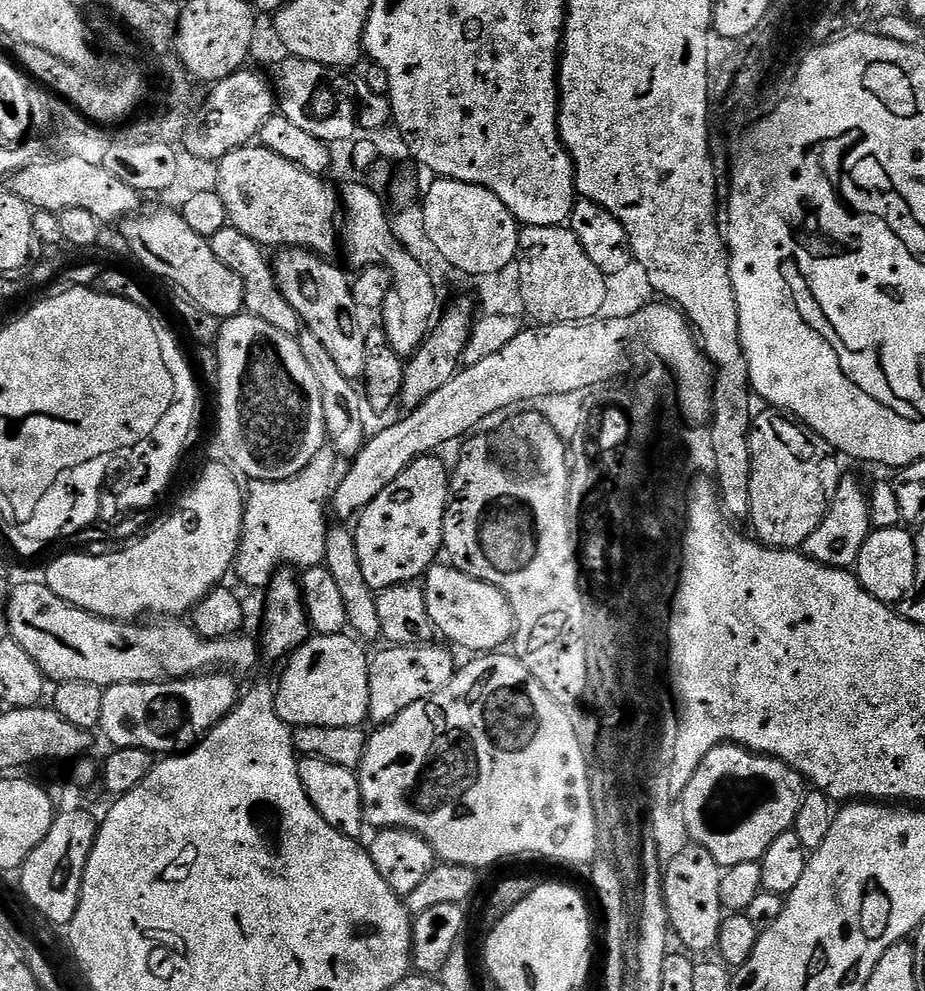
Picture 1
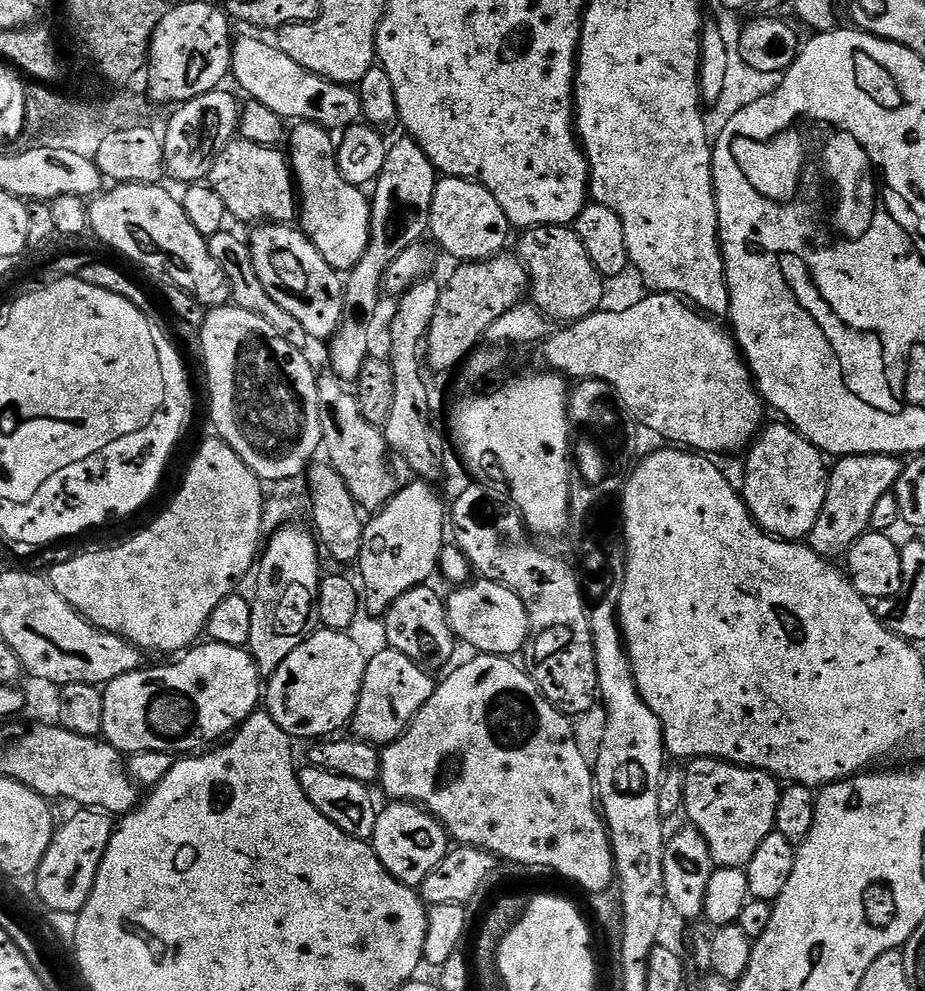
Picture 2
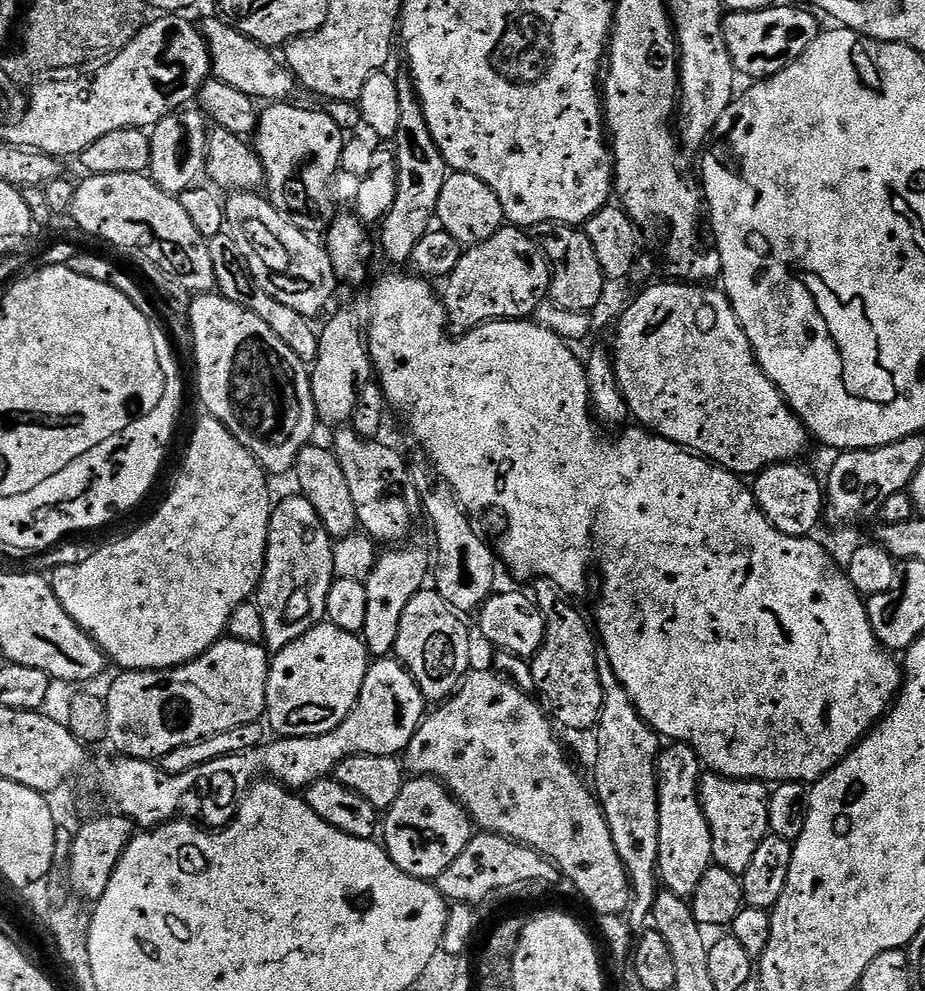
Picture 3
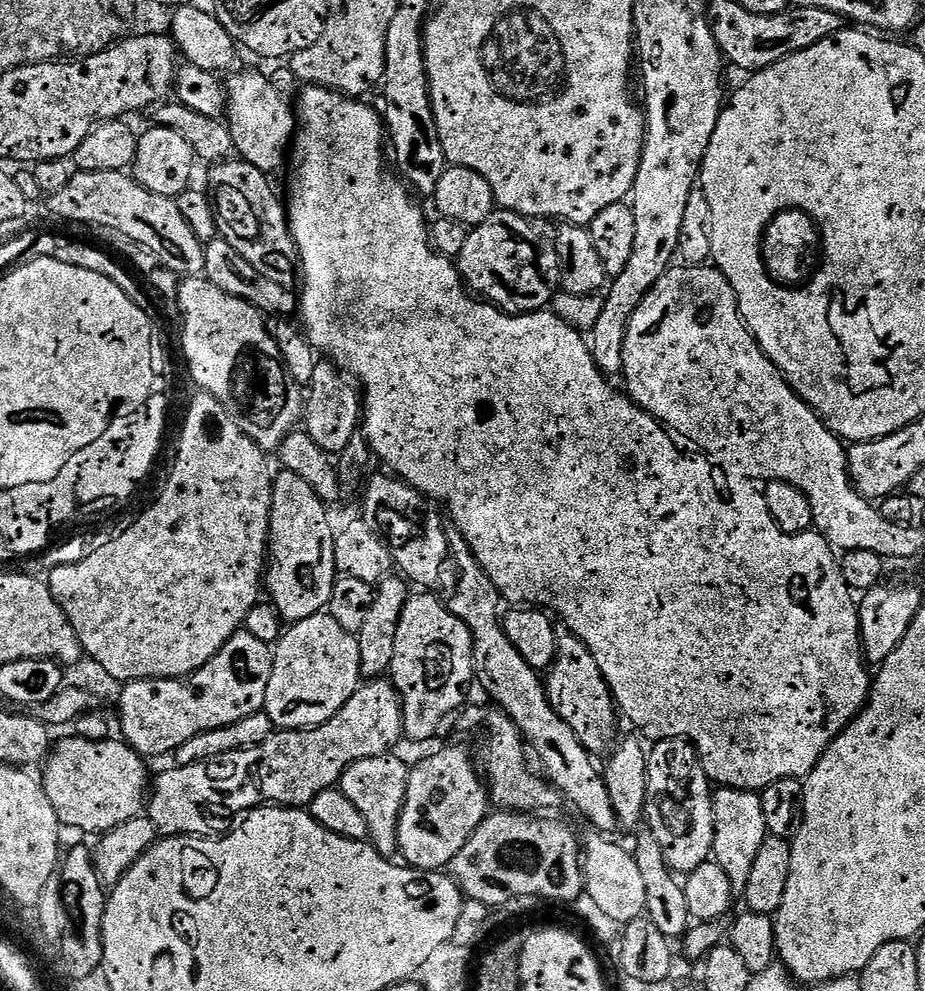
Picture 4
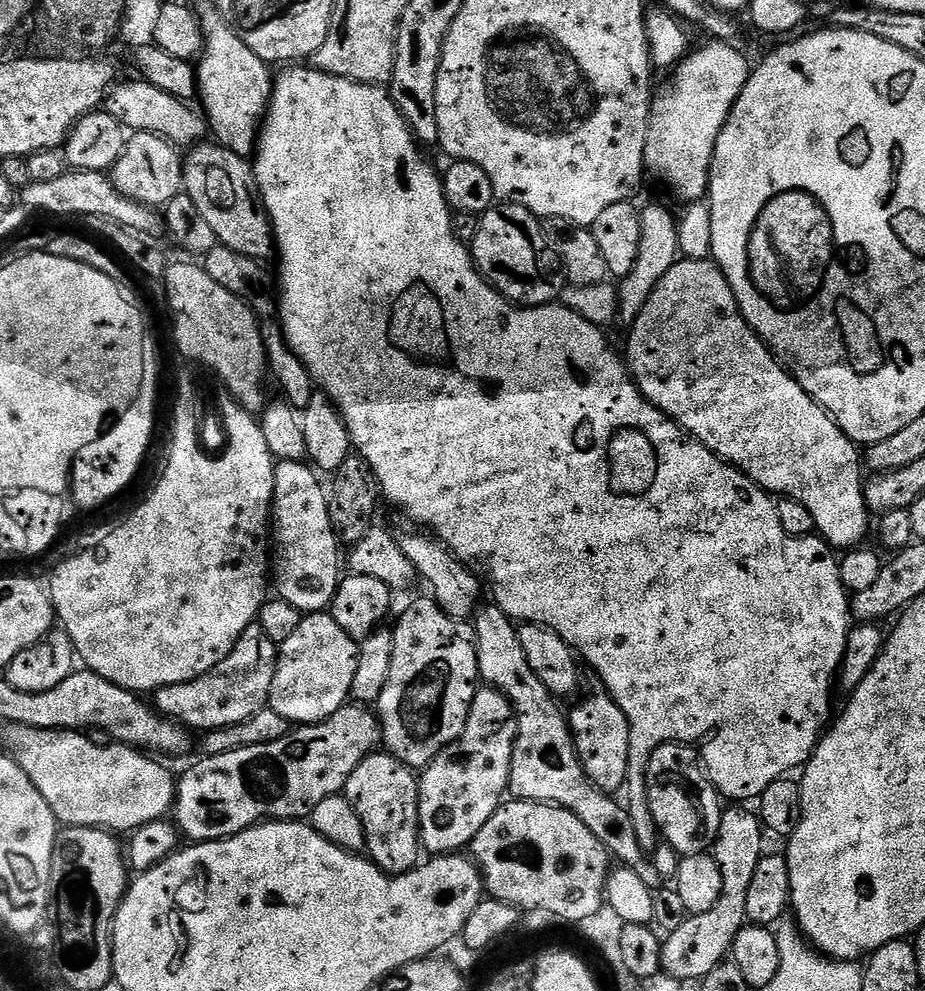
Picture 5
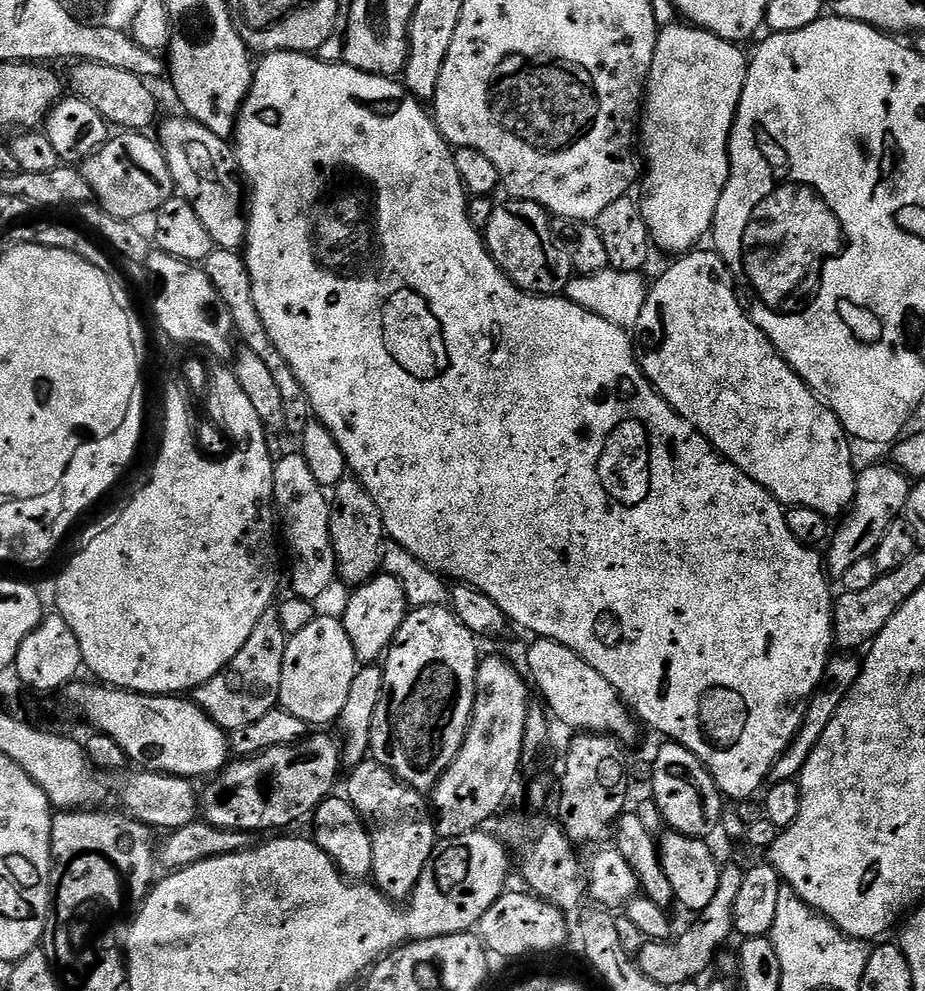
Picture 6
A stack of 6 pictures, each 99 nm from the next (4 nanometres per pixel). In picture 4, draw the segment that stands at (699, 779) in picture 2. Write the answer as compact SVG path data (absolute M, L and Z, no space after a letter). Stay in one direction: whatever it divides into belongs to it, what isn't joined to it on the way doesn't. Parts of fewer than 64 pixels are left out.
M720 786L712 797L714 806L714 846L711 859L730 878L733 893L742 894L746 882L750 879L750 869L754 866L754 857L762 850L762 842L769 836L766 817L762 814L760 792L747 792L738 786Z

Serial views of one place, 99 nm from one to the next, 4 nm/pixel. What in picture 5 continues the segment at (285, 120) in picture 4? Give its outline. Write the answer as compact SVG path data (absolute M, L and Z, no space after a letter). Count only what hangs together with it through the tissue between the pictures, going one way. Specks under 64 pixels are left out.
M209 6L199 13L199 18L204 35L204 50L195 65L199 107L210 125L215 143L239 156L251 157L262 131L264 113L272 99L273 73L268 73L270 68L265 60L258 58L258 54L238 38L236 31L228 27L219 8Z

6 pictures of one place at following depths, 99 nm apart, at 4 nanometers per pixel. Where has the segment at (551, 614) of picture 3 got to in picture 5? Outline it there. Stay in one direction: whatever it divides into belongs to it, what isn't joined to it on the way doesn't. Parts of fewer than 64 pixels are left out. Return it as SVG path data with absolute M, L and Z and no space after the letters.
M603 686L597 692L580 700L567 713L568 727L572 730L572 741L576 743L576 753L594 786L603 792L616 794L628 783L628 763L630 762L630 722L626 714L614 702L614 698Z

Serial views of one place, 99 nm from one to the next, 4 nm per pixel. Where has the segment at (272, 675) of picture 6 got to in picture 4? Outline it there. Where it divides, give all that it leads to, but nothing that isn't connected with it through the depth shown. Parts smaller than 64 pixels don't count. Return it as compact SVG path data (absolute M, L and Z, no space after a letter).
M247 630L235 632L230 638L230 642L226 642L226 646L222 646L222 650L218 650L218 654L214 654L214 658L210 658L210 662L206 662L206 666L202 666L196 672L192 672L189 676L175 676L174 678L166 678L165 680L130 680L123 685L124 688L120 692L120 724L118 720L118 728L122 733L123 739L130 747L145 758L151 756L168 756L171 757L182 746L186 746L186 742L190 742L190 738L198 738L198 734L209 732L210 730L218 730L218 726L230 726L230 722L242 722L242 718L250 718L250 714L264 711L264 703L266 702L266 686L270 686L270 674L272 673L272 658L274 655L273 645L254 638L254 634L250 634Z

